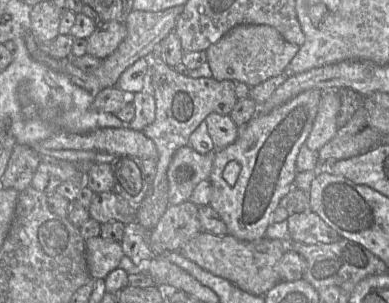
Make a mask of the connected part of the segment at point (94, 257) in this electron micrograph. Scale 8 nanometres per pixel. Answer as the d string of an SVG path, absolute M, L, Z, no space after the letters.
M101 236L86 239L86 259L90 276L105 279L119 267L124 252L120 242L104 239Z

